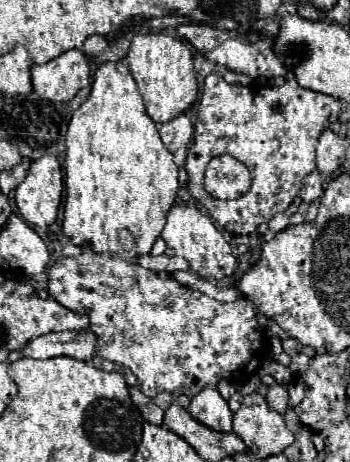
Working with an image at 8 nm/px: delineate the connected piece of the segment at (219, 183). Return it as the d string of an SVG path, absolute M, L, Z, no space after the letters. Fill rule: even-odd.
M217 155L207 163L205 189L217 199L235 199L249 189L251 173L231 155Z

